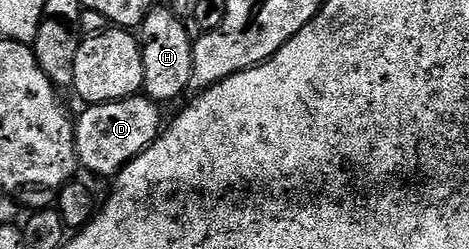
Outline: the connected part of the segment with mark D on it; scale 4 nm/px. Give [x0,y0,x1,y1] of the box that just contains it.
[75,96,163,175]

